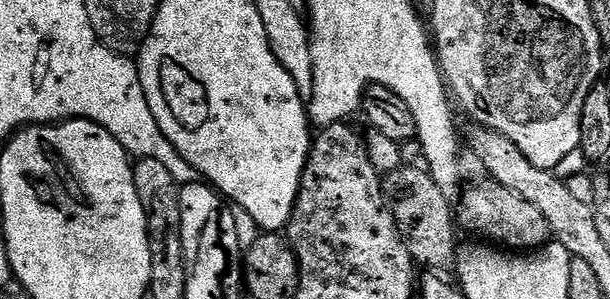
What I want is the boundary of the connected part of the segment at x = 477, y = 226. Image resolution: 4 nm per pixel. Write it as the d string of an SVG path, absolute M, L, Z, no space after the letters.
M484 183L474 188L466 187L460 193L461 205L456 205L455 220L462 229L465 227L477 235L474 237L484 238L505 250L536 250L550 243L547 218L543 218L543 214L539 214L531 202L519 198L519 194L507 190L502 184Z

